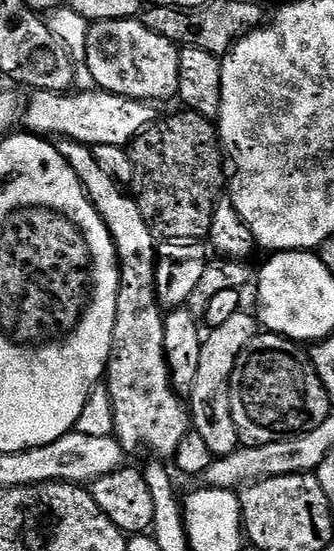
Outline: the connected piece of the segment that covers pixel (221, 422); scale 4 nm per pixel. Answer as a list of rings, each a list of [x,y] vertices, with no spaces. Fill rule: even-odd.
[[[240,311],[236,315],[231,315],[221,327],[210,329],[203,336],[200,347],[200,367],[196,370],[196,383],[188,394],[193,432],[204,438],[204,444],[214,452],[215,457],[223,457],[240,448],[236,419],[232,419],[230,380],[232,371],[236,367],[236,359],[240,359],[246,344],[260,332],[255,314],[246,312]]]

